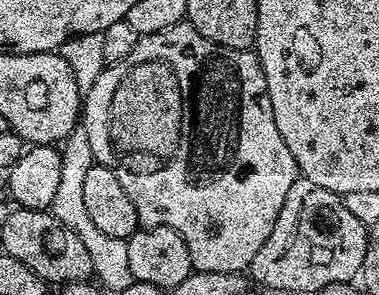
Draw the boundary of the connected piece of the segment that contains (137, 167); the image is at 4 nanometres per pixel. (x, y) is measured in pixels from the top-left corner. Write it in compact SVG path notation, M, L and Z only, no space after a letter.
M186 23L174 25L165 31L154 33L148 37L140 37L137 47L133 47L133 51L129 51L129 55L125 55L125 59L121 59L121 63L107 65L106 68L104 68L103 73L97 75L97 83L93 83L93 87L82 98L81 127L89 135L89 147L95 156L95 164L109 167L109 171L113 171L113 175L117 175L117 180L121 183L121 187L125 187L125 195L129 195L129 199L133 199L133 207L137 207L140 226L150 227L152 225L164 225L173 231L177 231L177 235L181 235L181 239L185 239L185 243L189 247L192 266L200 273L242 274L244 270L250 266L253 255L257 255L257 251L261 251L265 239L269 239L269 235L273 231L273 223L277 223L277 215L281 215L281 203L285 203L285 195L289 195L289 187L293 187L295 178L300 176L299 168L293 159L293 155L289 155L289 147L285 147L285 139L281 139L281 131L277 131L277 123L273 123L273 107L271 106L269 95L267 94L265 75L263 74L263 68L261 67L258 56L256 56L254 52L246 49L221 47L217 43L205 39L205 35L201 35L194 27Z

